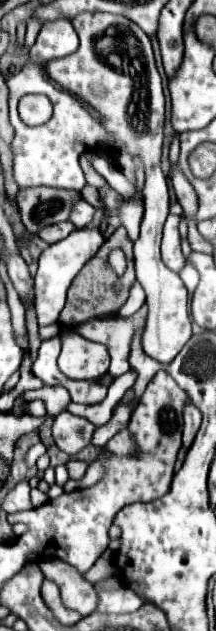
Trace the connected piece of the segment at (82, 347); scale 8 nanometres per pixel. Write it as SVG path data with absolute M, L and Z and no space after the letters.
M75 331L63 335L59 369L69 379L97 379L109 371L109 351L103 343L91 343Z

